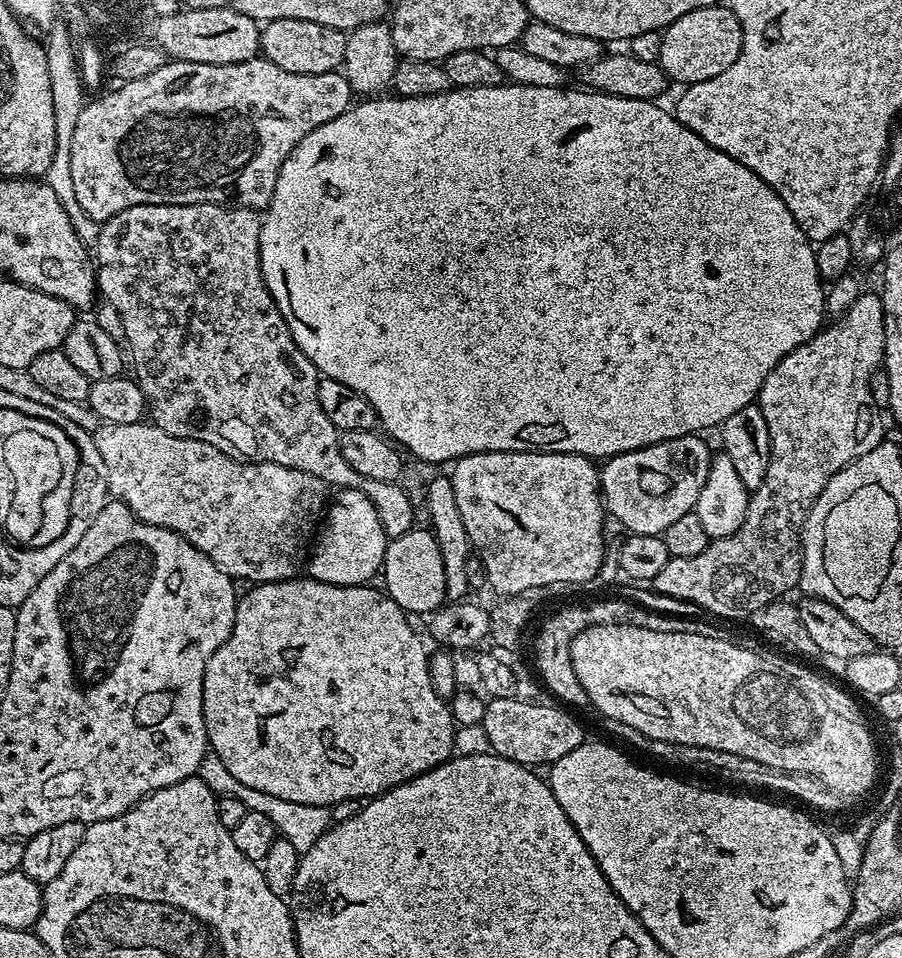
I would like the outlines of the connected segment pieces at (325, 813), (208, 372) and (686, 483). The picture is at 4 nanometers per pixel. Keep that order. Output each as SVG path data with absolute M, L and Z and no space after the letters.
M212 751L202 758L198 775L202 782L206 782L206 786L210 786L210 790L217 798L222 796L238 798L238 802L245 804L249 812L266 814L266 818L274 822L277 833L288 840L290 846L294 846L294 850L298 853L310 850L310 846L314 846L314 842L318 842L318 838L322 838L322 834L326 834L326 830L334 823L331 807L323 803L317 802L314 806L306 806L302 802L286 802L286 798L274 798L274 794L262 794L262 790L242 786L242 782L238 782L238 778L234 778L234 774L230 774L230 770L222 766L222 758L218 758L218 754Z
M139 204L114 214L114 218L100 224L98 242L94 245L98 292L121 315L132 352L130 364L131 367L132 364L136 367L134 379L144 392L151 423L166 430L166 434L206 442L222 450L222 454L234 456L238 460L254 464L277 464L294 470L302 470L306 474L314 474L314 478L322 478L324 484L336 490L356 488L376 507L378 518L381 519L382 528L388 540L394 540L412 530L417 523L415 522L416 512L412 509L412 500L399 488L401 486L399 483L387 484L366 478L358 474L358 470L354 470L354 466L350 466L346 458L342 458L334 422L326 418L326 410L322 410L322 402L318 402L318 386L322 377L310 362L310 358L306 358L306 354L298 350L270 290L266 290L266 282L262 278L260 265L260 221L261 217L253 209L228 204Z
M695 435L668 439L660 443L653 441L646 448L639 448L636 451L629 449L626 454L609 457L600 468L601 499L604 501L605 511L611 517L613 515L631 535L663 535L666 527L676 519L695 511L702 487L709 477L709 468L714 455L703 440L703 437Z

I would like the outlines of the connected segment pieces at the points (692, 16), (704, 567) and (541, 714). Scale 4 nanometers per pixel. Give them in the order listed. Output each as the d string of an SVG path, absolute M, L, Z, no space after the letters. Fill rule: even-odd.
M716 2L709 8L699 8L690 10L690 14L682 14L682 18L678 18L671 26L663 29L662 33L661 54L658 61L660 69L666 73L669 81L676 83L677 80L680 86L699 85L706 82L706 78L714 78L722 74L722 70L726 70L726 66L730 66L730 62L734 62L734 58L738 58L742 50L742 26L738 18L731 8L727 6L719 8L719 3Z
M865 291L844 314L833 319L831 323L829 328L827 326L821 327L815 334L807 337L802 346L798 346L793 352L786 354L786 358L782 358L782 362L778 362L778 366L774 366L774 370L770 370L770 374L766 374L764 385L760 388L758 403L762 410L762 418L766 418L766 430L770 430L770 466L766 466L766 478L762 482L762 486L754 489L748 497L748 509L746 510L746 518L742 518L742 526L738 526L738 530L734 530L734 534L730 534L726 538L711 541L706 546L706 550L702 550L702 554L698 554L694 558L674 556L668 559L666 566L662 566L662 571L650 581L651 587L656 587L662 595L669 596L672 600L685 600L688 604L697 604L698 607L705 608L706 611L713 612L716 616L729 616L730 619L736 620L743 612L759 613L772 601L779 601L781 598L787 597L787 592L799 585L802 562L804 561L802 547L804 520L808 516L808 511L816 505L818 494L822 494L822 490L826 490L826 482L830 482L830 478L834 478L834 474L838 474L838 470L844 469L847 464L855 465L857 462L863 461L865 456L870 454L870 450L874 450L874 446L878 446L885 439L884 420L880 417L883 415L881 409L876 407L871 392L872 376L881 371L883 364L880 363L885 363L886 360L884 354L886 346L884 301L877 293L875 296L874 293Z
M510 697L489 699L484 709L482 731L492 747L489 749L501 760L512 760L518 766L536 763L553 765L558 758L570 754L570 750L585 743L584 728L571 715L575 716L552 702L534 705Z

